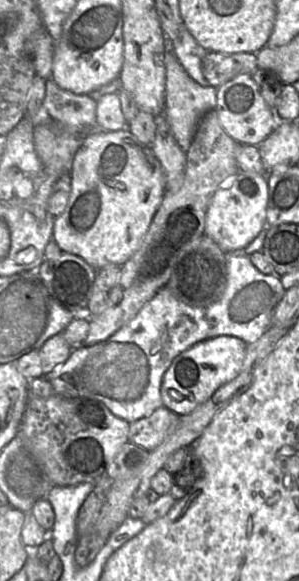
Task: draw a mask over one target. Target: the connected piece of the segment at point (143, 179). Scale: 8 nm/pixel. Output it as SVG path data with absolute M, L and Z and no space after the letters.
M127 128L119 131L101 131L92 133L85 137L81 146L76 152L70 174L72 180L69 199L65 210L55 218L53 239L62 251L81 257L94 269L100 269L108 264L116 264L122 266L138 249L166 192L164 172L159 160L156 158L153 152L152 146L141 143Z

